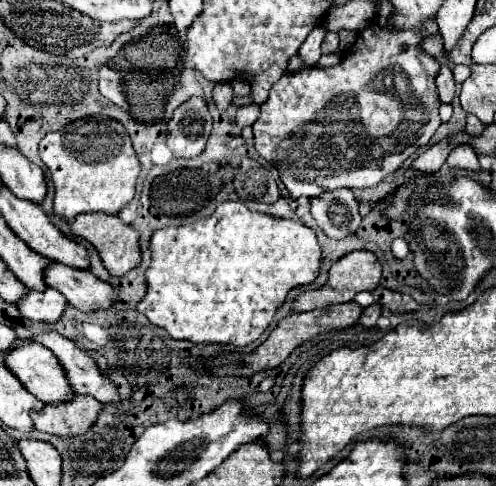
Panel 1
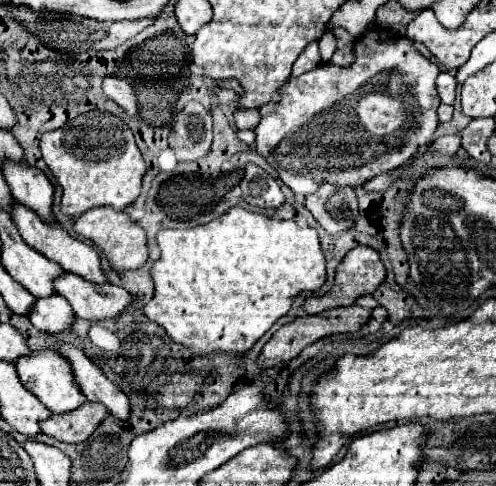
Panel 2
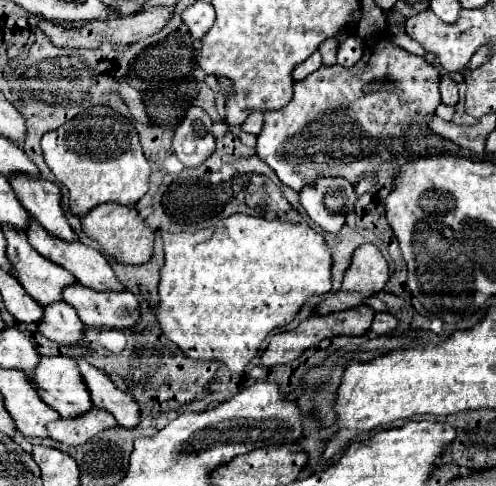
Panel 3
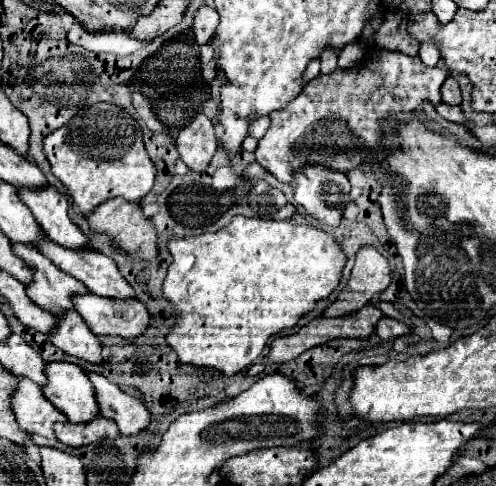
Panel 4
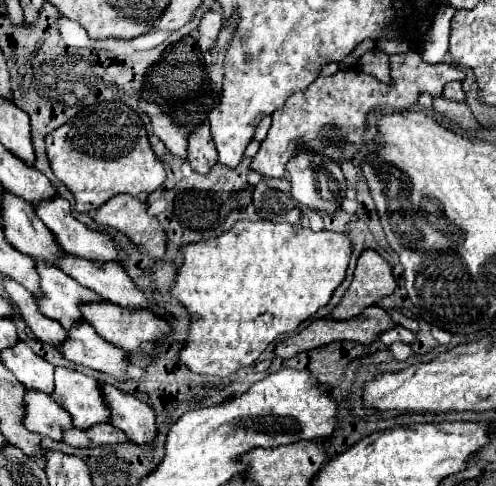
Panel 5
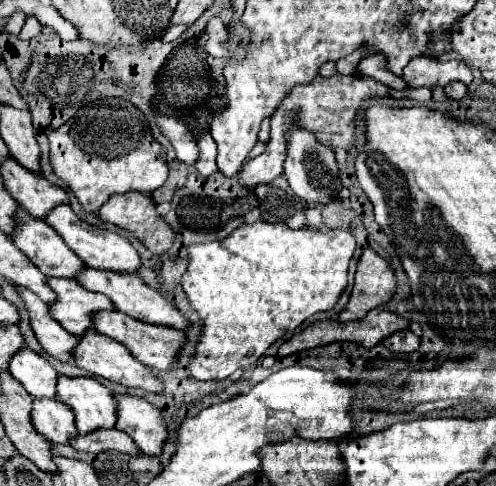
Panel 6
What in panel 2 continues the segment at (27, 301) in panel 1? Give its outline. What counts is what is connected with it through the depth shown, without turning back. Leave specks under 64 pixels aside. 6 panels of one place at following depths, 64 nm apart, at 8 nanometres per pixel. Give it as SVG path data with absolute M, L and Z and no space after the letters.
M52 294L40 300L34 300L32 312L28 312L28 320L42 332L58 334L74 322L74 312L60 294Z

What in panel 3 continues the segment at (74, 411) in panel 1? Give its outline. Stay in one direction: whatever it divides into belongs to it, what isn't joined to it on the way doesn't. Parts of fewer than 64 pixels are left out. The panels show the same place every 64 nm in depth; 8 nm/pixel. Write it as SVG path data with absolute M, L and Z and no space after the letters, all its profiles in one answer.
M90 408L84 416L76 416L74 420L66 420L66 418L58 418L52 424L48 424L48 434L50 438L68 444L68 446L76 446L76 444L84 444L88 442L94 434L98 434L104 428L114 426L116 420L110 416L110 412L104 412L102 408Z

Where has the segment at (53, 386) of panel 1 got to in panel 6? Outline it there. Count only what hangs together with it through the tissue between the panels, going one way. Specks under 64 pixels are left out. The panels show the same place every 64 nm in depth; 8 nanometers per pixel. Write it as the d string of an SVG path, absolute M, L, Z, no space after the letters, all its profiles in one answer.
M58 376L56 398L68 404L74 412L80 434L88 434L98 428L114 428L116 424L114 394L96 378Z

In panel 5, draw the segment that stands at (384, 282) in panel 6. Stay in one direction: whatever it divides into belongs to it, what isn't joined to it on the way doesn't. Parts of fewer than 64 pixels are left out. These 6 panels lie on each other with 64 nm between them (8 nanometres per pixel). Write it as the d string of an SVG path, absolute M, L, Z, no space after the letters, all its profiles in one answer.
M368 248L360 254L354 270L354 280L342 296L340 304L332 310L332 318L350 320L358 316L366 306L378 304L382 296L392 294L394 288L396 280L392 276L390 264L376 250Z

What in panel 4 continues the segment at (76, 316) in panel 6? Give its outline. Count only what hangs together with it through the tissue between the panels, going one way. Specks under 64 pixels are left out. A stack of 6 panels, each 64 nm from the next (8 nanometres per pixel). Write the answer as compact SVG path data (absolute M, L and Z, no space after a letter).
M12 244L12 252L20 256L32 268L32 280L26 284L26 292L34 304L58 314L72 308L70 296L88 292L74 276L68 276L56 268L48 258L44 258L36 248L28 244Z

